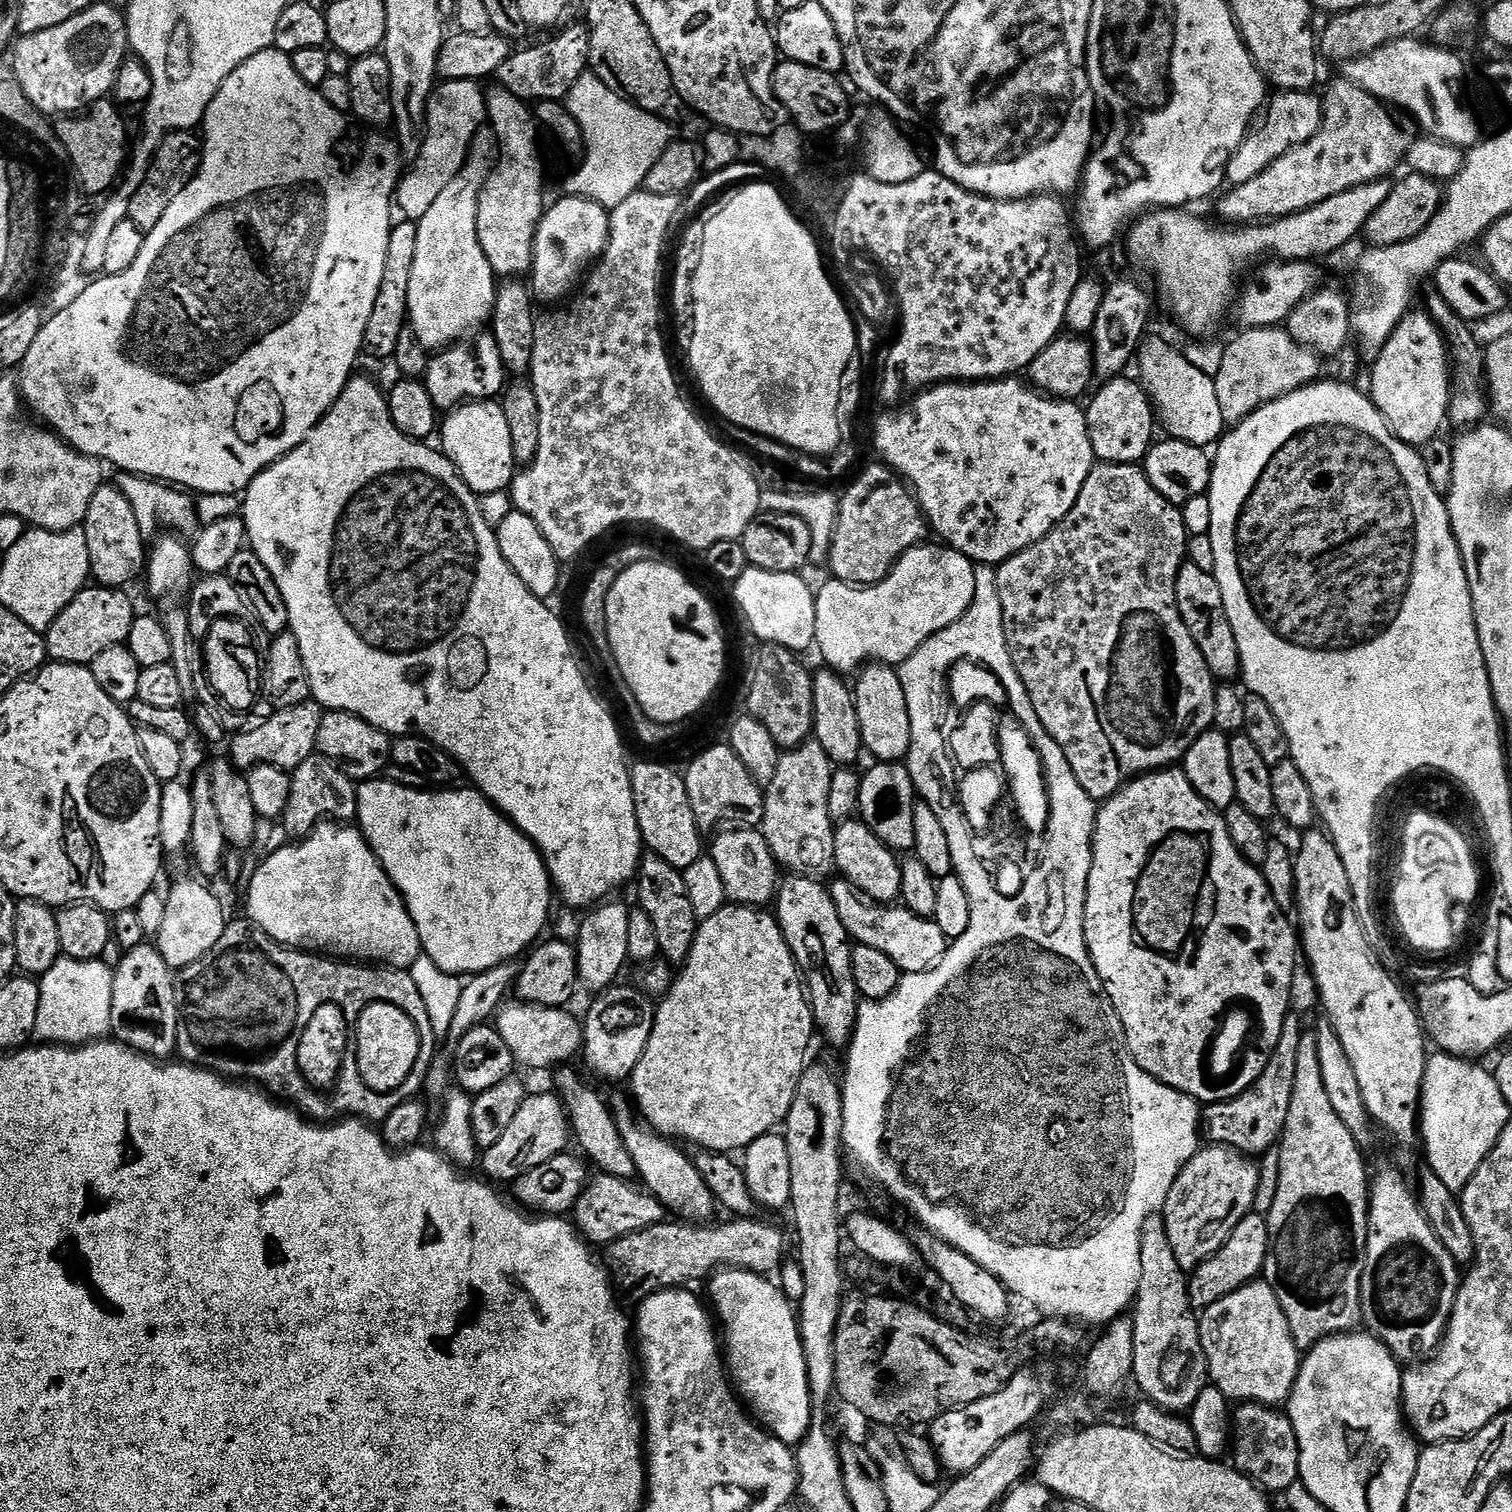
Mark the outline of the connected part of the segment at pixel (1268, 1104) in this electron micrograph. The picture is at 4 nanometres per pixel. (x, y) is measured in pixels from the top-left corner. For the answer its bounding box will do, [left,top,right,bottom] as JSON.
[1202,1014,1301,1158]

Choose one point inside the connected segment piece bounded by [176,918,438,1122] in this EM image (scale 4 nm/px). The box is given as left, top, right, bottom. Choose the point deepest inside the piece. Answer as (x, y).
(245, 1009)

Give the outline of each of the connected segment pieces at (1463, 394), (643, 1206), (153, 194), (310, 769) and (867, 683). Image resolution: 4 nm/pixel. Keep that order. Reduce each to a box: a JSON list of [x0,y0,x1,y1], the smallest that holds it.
[[1425,294,1490,430],[574,1174,665,1246],[128,131,204,233],[282,754,357,841],[854,662,910,762]]

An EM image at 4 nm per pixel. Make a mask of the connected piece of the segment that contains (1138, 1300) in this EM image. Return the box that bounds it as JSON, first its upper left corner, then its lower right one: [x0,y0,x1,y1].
[1131,1215,1210,1414]

